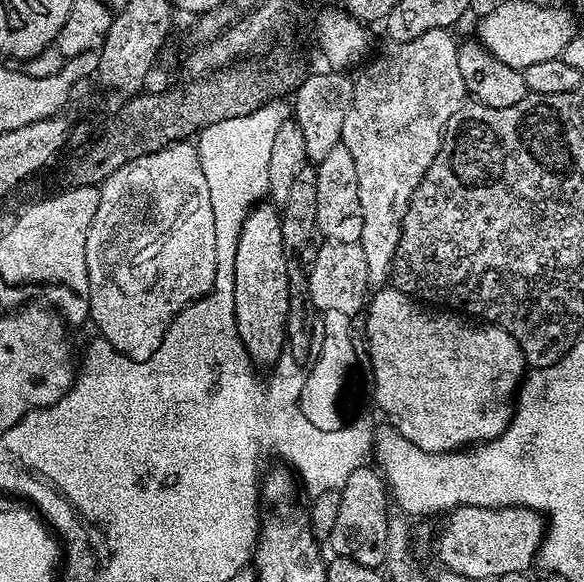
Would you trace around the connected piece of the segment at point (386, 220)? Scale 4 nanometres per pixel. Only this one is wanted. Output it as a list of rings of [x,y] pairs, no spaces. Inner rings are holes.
[[[449,29],[429,30],[424,36],[416,36],[416,40],[393,43],[389,47],[391,50],[384,51],[359,78],[353,79],[354,95],[348,116],[344,116],[341,145],[352,152],[356,164],[356,188],[360,192],[360,208],[364,216],[360,244],[368,263],[368,280],[374,288],[381,287],[389,279],[408,204],[436,152],[440,152],[442,134],[448,120],[452,120],[452,112],[460,109],[468,98],[464,79],[460,77],[460,64],[456,61],[460,42],[450,34],[453,33]]]

